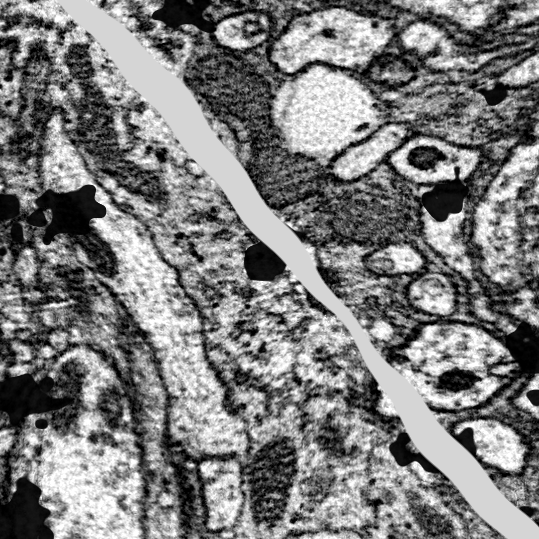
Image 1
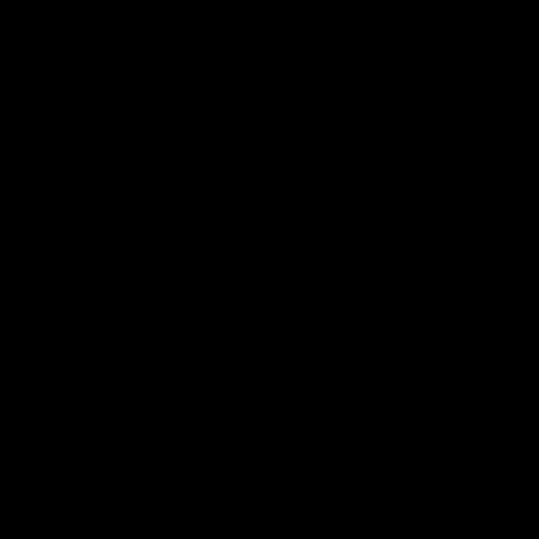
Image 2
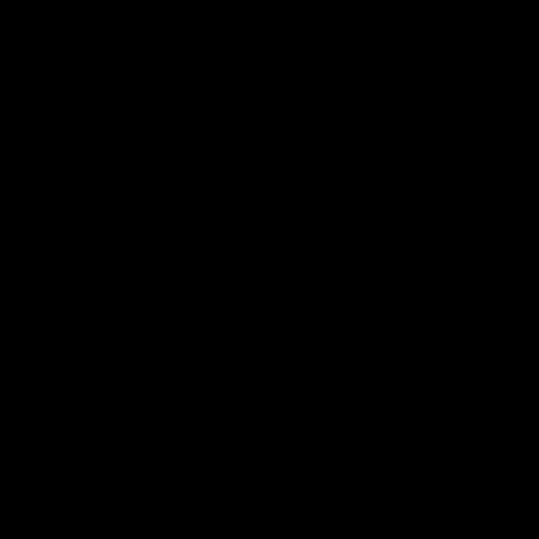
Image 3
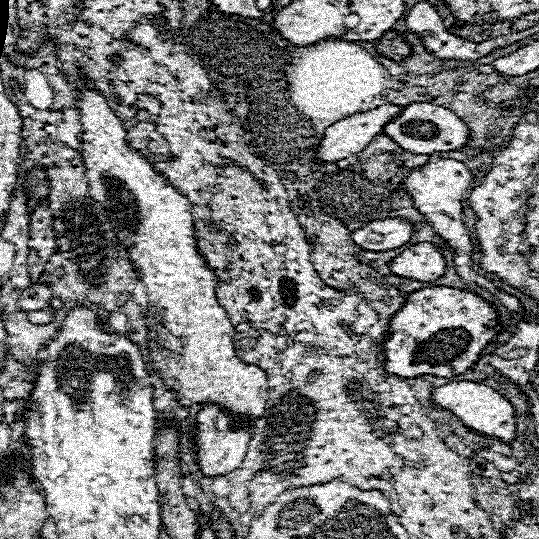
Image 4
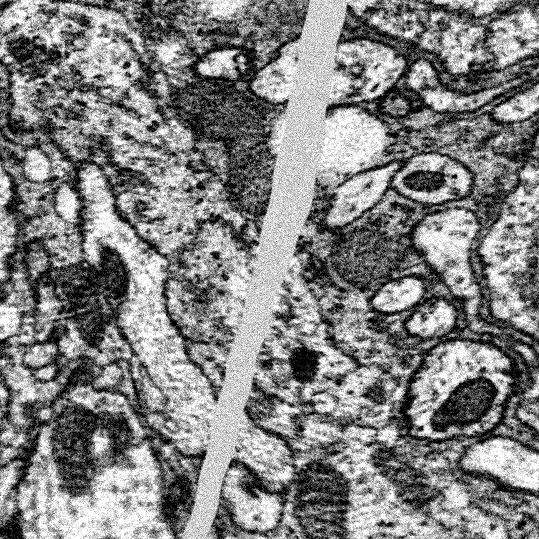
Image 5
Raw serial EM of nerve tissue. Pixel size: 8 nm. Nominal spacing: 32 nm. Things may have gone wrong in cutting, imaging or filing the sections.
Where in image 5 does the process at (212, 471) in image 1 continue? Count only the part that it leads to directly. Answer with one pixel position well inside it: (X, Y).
(252, 508)

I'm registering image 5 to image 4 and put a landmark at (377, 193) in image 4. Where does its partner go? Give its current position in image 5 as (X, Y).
(395, 251)

